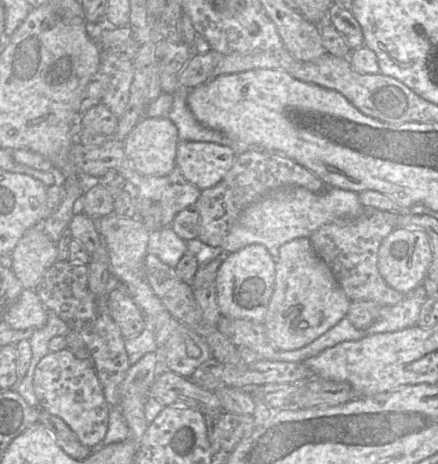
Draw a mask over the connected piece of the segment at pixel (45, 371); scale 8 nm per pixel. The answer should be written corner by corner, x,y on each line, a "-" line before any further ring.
69,347
52,352
38,362
33,389
41,411
62,419
84,446
99,448
108,429
110,406
91,360
78,358

